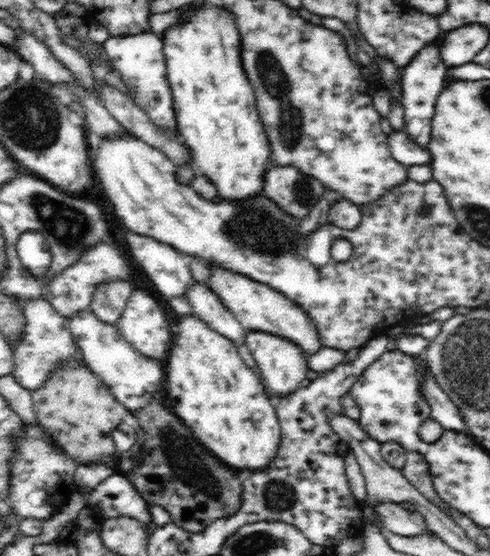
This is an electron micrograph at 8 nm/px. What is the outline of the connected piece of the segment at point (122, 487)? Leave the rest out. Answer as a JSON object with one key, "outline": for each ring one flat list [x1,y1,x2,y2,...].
{"outline":[[116,473,105,479,103,483,99,483,97,488,90,493,87,508,91,509,100,521,115,519,117,516,133,516,146,526,152,521,148,504,133,486,131,479,124,473]]}

